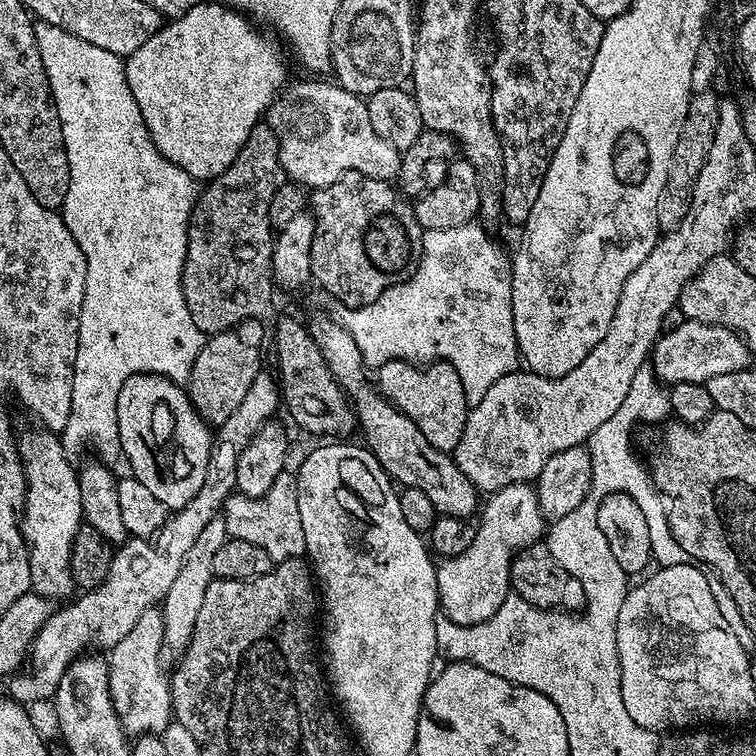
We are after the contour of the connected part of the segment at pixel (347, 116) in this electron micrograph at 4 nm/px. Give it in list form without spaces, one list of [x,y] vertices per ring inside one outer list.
[[[300,80],[291,84],[273,100],[266,113],[268,129],[278,138],[280,164],[291,183],[315,190],[330,186],[347,172],[389,182],[399,177],[401,149],[374,134],[367,103],[361,97],[335,82]]]

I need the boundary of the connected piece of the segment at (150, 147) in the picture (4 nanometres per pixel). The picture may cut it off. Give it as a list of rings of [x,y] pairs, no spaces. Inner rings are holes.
[[[43,22],[36,24],[36,45],[38,54],[42,54],[42,66],[46,78],[50,82],[52,100],[58,110],[58,118],[62,126],[62,138],[66,146],[66,158],[70,166],[70,186],[66,190],[62,215],[70,234],[74,234],[74,242],[82,250],[86,258],[86,290],[82,294],[82,310],[78,322],[78,354],[74,358],[74,374],[72,375],[72,405],[70,406],[70,418],[66,422],[62,433],[62,443],[65,452],[75,454],[89,444],[96,448],[99,459],[104,462],[112,462],[115,456],[121,455],[120,435],[118,434],[118,390],[122,390],[122,382],[139,372],[146,372],[153,376],[164,376],[168,380],[177,382],[187,381],[192,372],[194,358],[198,358],[200,347],[206,339],[205,333],[194,326],[194,318],[190,318],[190,310],[186,306],[186,298],[182,294],[180,279],[184,269],[184,259],[188,249],[188,219],[196,205],[198,195],[197,181],[193,180],[186,170],[174,166],[154,146],[150,134],[146,130],[146,122],[142,122],[142,114],[138,110],[138,102],[134,102],[134,94],[130,94],[130,86],[126,82],[126,74],[123,70],[108,72],[104,64],[96,64],[96,60],[90,54],[90,49],[83,42],[68,42],[72,44],[56,44],[58,29],[52,24]]]

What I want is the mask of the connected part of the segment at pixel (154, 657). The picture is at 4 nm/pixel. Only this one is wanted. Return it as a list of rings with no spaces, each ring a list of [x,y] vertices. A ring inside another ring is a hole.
[[[159,607],[146,610],[134,630],[122,638],[107,653],[108,689],[114,702],[114,710],[129,737],[137,738],[152,733],[162,734],[173,723],[172,689],[169,677],[164,676],[164,664],[160,655],[165,655],[164,614]]]

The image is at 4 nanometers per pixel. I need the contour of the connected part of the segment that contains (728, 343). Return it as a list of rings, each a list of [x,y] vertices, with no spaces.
[[[685,319],[682,326],[678,326],[678,330],[664,332],[653,344],[650,364],[657,381],[665,385],[707,385],[708,380],[718,378],[718,374],[730,374],[734,370],[749,367],[753,363],[752,356],[753,349],[744,343],[744,337],[733,332],[731,328]]]

